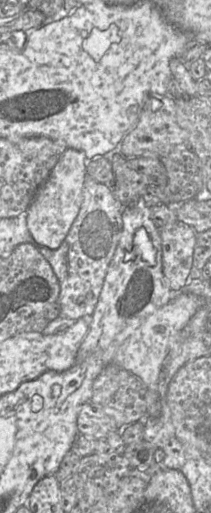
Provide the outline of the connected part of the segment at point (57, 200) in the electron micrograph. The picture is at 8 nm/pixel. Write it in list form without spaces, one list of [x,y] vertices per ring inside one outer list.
[[[68,147],[37,190],[27,209],[27,227],[39,245],[57,249],[66,238],[83,202],[87,163],[82,151]]]

